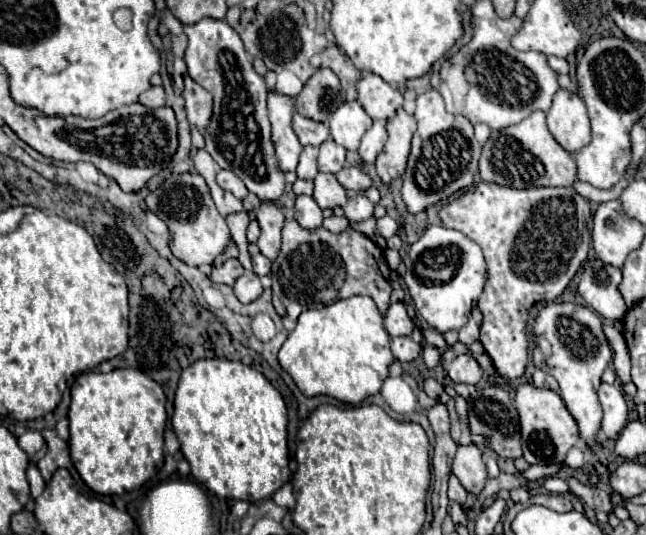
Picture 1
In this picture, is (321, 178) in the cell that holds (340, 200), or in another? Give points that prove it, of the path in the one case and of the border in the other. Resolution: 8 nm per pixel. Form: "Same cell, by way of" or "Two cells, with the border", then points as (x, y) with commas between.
Same cell, by way of (326, 192)

